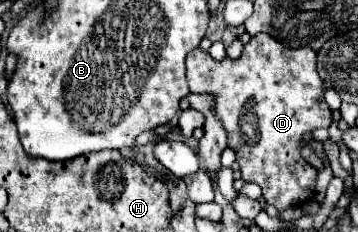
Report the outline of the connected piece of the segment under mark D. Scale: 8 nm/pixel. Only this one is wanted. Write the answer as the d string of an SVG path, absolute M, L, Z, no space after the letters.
M260 33L244 45L242 57L236 61L228 57L224 61L214 61L206 51L194 49L194 53L186 57L186 71L190 93L208 93L214 97L216 117L226 129L228 147L236 153L242 179L246 183L260 185L266 203L274 205L278 211L310 201L315 196L316 169L302 159L300 141L306 131L330 127L332 123L332 111L322 99L324 87L316 71L316 53L306 47L284 47L282 43L270 39L270 35Z

